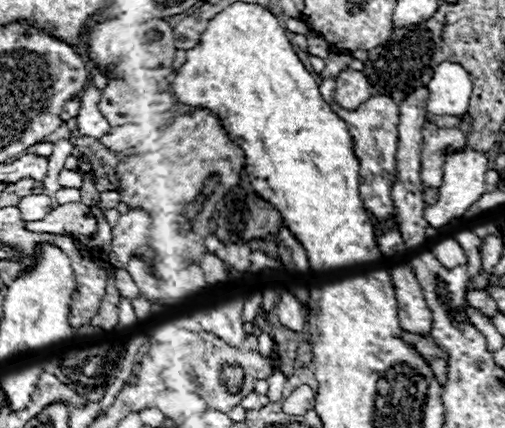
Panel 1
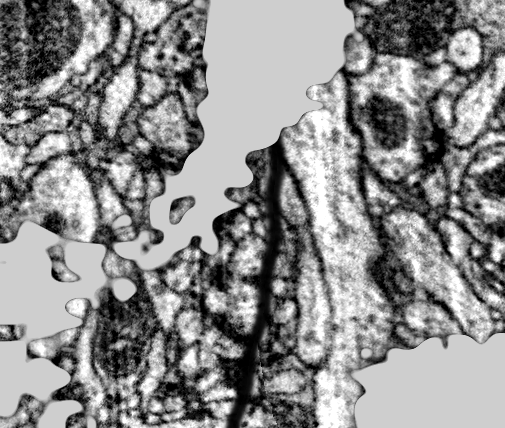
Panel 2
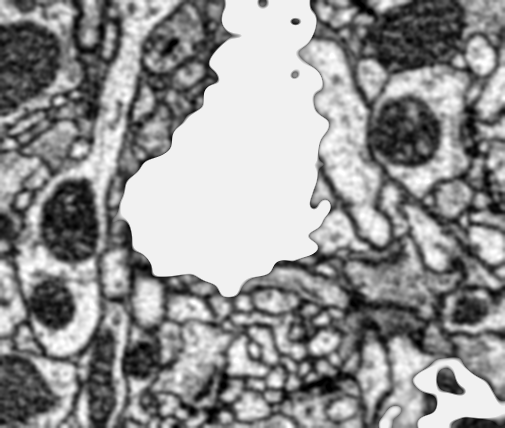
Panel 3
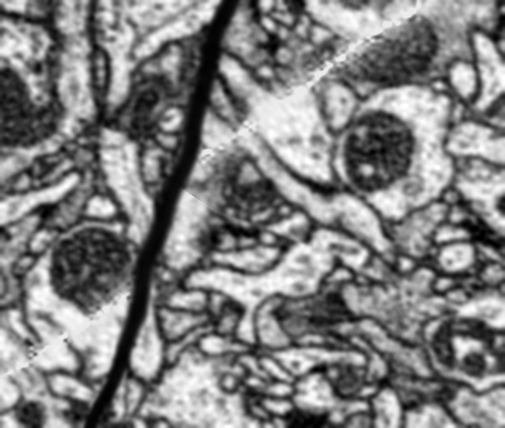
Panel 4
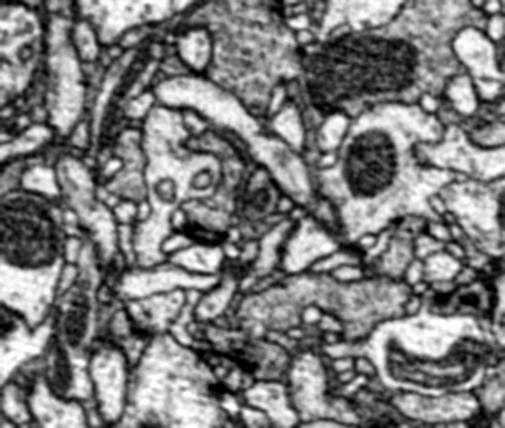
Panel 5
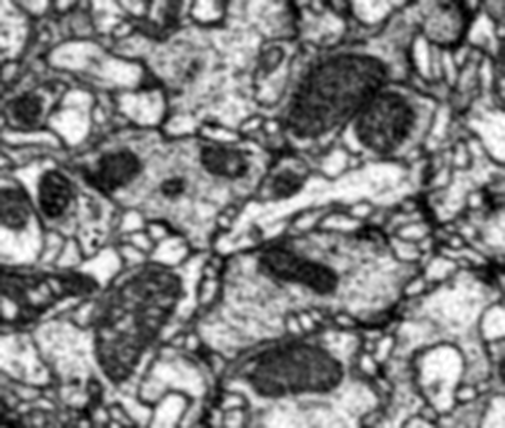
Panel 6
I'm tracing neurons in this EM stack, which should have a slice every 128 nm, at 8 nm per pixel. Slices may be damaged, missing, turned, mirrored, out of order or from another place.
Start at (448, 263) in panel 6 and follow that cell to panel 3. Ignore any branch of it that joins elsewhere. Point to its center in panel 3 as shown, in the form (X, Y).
(491, 245)

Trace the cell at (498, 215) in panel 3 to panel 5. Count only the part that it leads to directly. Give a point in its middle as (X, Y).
(425, 247)

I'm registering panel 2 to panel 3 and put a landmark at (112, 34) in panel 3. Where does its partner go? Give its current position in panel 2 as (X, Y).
(124, 23)

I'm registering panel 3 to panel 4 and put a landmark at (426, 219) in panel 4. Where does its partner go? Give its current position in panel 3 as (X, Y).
(453, 201)

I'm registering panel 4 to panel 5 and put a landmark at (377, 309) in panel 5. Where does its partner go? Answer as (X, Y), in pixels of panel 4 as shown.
(420, 308)

